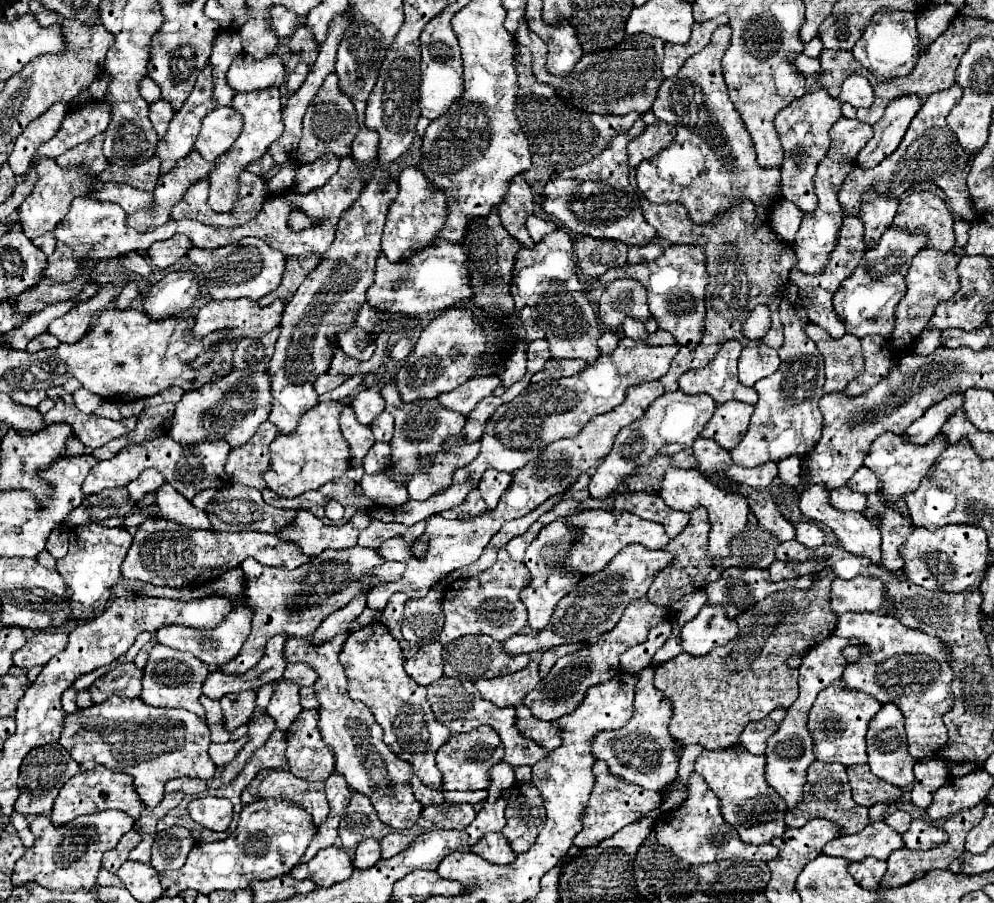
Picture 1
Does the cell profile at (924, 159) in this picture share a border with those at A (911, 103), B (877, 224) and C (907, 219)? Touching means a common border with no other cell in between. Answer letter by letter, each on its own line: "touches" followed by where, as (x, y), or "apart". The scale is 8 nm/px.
A: touches (898, 144)
B: touches (877, 191)
C: touches (949, 208)

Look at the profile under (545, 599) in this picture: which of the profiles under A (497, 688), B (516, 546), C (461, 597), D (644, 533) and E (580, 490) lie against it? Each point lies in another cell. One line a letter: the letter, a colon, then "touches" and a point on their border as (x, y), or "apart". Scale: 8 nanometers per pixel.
A: apart
B: touches (531, 543)
C: touches (523, 589)
D: touches (574, 533)
E: touches (555, 519)

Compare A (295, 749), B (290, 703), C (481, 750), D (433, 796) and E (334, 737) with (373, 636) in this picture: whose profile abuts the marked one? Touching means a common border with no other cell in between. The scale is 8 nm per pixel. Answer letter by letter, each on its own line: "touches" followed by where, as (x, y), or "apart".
A: apart
B: apart
C: touches (436, 761)
D: touches (427, 785)
E: touches (369, 709)

